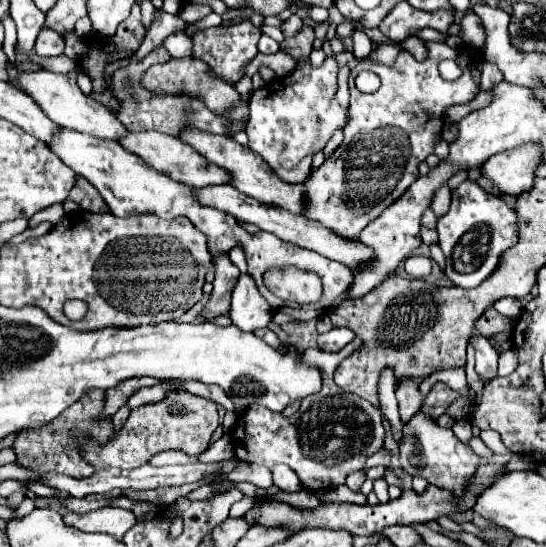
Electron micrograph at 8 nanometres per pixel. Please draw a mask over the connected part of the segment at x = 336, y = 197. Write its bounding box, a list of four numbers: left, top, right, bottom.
[304,42,482,238]

